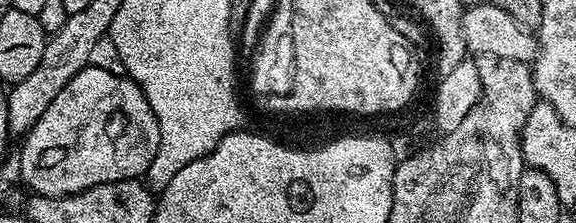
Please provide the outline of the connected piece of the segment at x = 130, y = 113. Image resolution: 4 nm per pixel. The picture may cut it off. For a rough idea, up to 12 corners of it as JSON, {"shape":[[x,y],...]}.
{"shape":[[88,65],[17,152],[64,197],[141,180],[160,125],[141,85]]}

